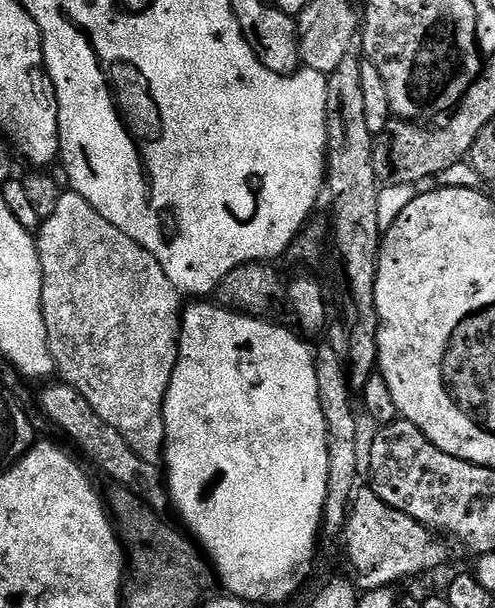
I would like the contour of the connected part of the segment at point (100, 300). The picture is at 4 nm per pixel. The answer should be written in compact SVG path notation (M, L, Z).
M62 192L58 195L58 203L50 218L41 223L42 231L36 234L39 264L42 269L43 292L42 292L42 319L46 325L46 348L49 361L54 361L58 369L57 376L63 383L77 390L94 409L94 414L100 416L100 420L114 430L122 434L133 436L142 434L153 422L159 421L162 413L162 401L166 398L166 388L170 383L170 377L174 366L178 363L178 336L180 333L180 295L173 284L164 276L160 264L142 246L137 246L128 236L124 236L113 226L104 220L94 209L86 203L78 194Z

